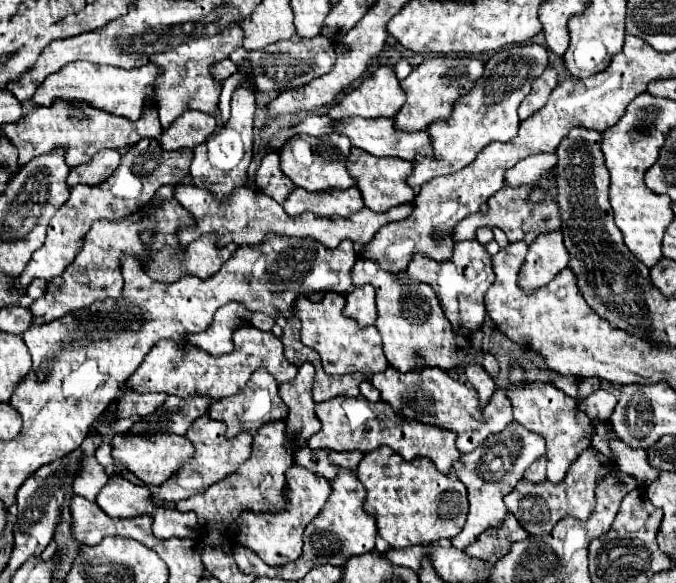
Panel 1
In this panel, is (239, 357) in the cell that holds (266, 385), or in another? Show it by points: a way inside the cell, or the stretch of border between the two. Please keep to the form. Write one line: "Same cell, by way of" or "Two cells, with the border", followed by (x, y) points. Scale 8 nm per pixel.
Two cells, with the border (212, 401), (218, 401), (223, 397), (230, 397), (235, 393), (240, 393), (251, 378), (251, 375), (260, 368), (265, 368), (279, 384)

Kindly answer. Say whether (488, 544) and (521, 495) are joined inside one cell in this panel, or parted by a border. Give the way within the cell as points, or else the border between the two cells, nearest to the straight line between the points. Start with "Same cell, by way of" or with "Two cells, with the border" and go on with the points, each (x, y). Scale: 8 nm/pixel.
Two cells, with the border (508, 514), (514, 515), (517, 518), (517, 521), (521, 524), (521, 527), (524, 527), (527, 530), (528, 536)

